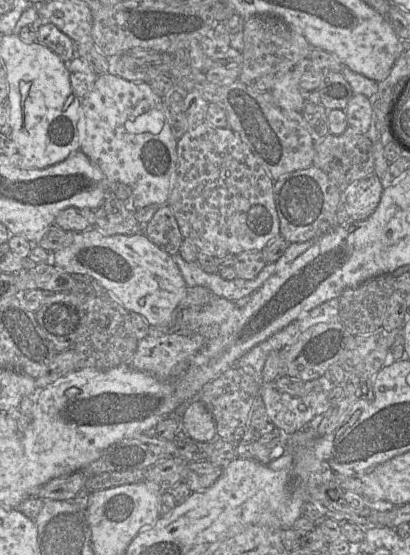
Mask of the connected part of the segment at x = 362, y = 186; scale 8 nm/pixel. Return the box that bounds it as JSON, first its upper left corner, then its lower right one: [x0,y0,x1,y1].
[342,174,383,221]

